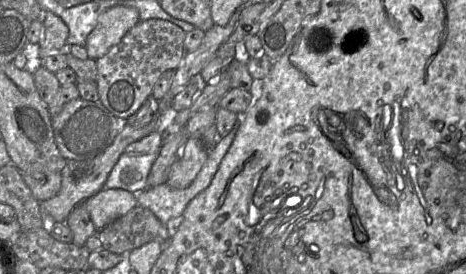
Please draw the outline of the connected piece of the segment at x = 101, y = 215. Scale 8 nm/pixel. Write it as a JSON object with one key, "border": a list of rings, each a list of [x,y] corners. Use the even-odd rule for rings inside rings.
{"border":[[[102,188],[85,201],[85,207],[96,230],[102,230],[137,205],[135,194],[123,189]]]}

